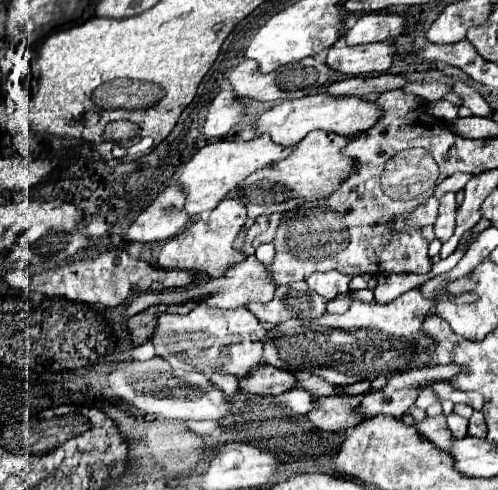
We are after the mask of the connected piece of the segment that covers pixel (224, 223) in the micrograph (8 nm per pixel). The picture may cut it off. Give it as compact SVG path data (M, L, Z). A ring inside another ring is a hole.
M224 199L212 213L208 221L194 221L190 223L180 235L164 243L160 255L158 255L158 265L162 269L186 269L186 271L198 271L198 273L208 273L210 277L222 277L226 271L244 261L246 255L236 251L234 241L246 223L246 207L236 201L236 199Z

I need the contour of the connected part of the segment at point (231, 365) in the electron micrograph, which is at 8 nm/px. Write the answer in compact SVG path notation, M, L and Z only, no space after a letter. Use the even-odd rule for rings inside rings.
M200 303L188 315L170 315L170 313L160 315L156 337L152 337L152 343L156 345L156 353L164 357L172 367L198 371L206 375L218 371L236 377L246 377L252 371L256 371L262 363L260 339L266 337L266 333L268 331L260 325L256 315L246 307L226 311L220 307L208 307ZM252 335L256 335L258 339L252 339Z

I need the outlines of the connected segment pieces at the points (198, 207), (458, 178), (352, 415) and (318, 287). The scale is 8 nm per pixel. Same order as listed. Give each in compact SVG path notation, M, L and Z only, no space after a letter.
M266 133L262 137L254 137L250 141L216 141L202 147L184 167L180 175L180 185L188 193L186 199L186 213L188 215L200 215L204 211L212 211L234 187L238 187L248 175L252 175L258 169L264 169L266 165L272 165L274 161L282 161L282 157L290 155L290 147L274 143Z
M462 172L454 173L453 175L444 179L439 185L436 186L436 189L433 193L433 197L440 199L442 195L447 192L456 193L461 189L464 189L467 182L470 180L472 175Z
M340 395L320 397L318 409L310 411L306 419L320 431L346 431L366 417L358 417L358 405L364 395Z
M328 271L328 273L314 273L308 279L308 287L314 289L318 295L324 295L326 299L336 299L338 295L346 295L350 277L338 273L338 271Z

